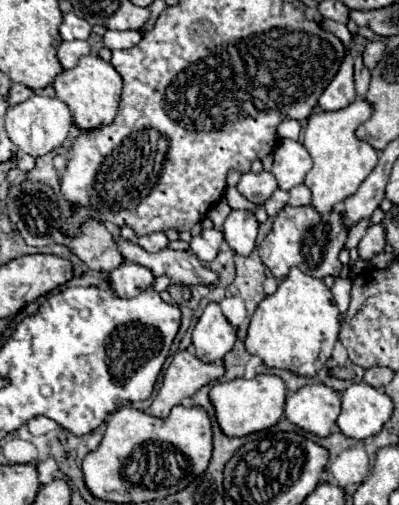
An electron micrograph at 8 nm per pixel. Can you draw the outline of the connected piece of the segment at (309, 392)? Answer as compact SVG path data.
M324 384L304 386L286 400L284 416L294 426L314 434L328 436L334 432L340 414L340 394Z

